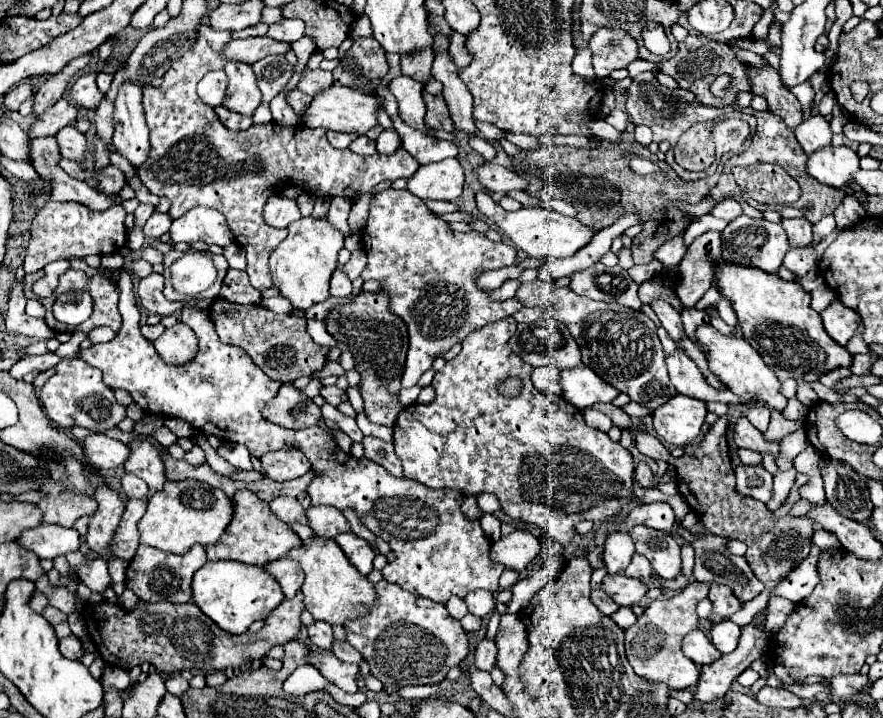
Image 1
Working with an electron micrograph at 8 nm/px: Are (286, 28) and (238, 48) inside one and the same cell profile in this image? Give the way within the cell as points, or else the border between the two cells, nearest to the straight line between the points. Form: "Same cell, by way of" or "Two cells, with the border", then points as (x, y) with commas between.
Two cells, with the border (266, 36), (270, 37), (271, 39), (275, 39), (275, 41), (278, 42), (291, 44)

